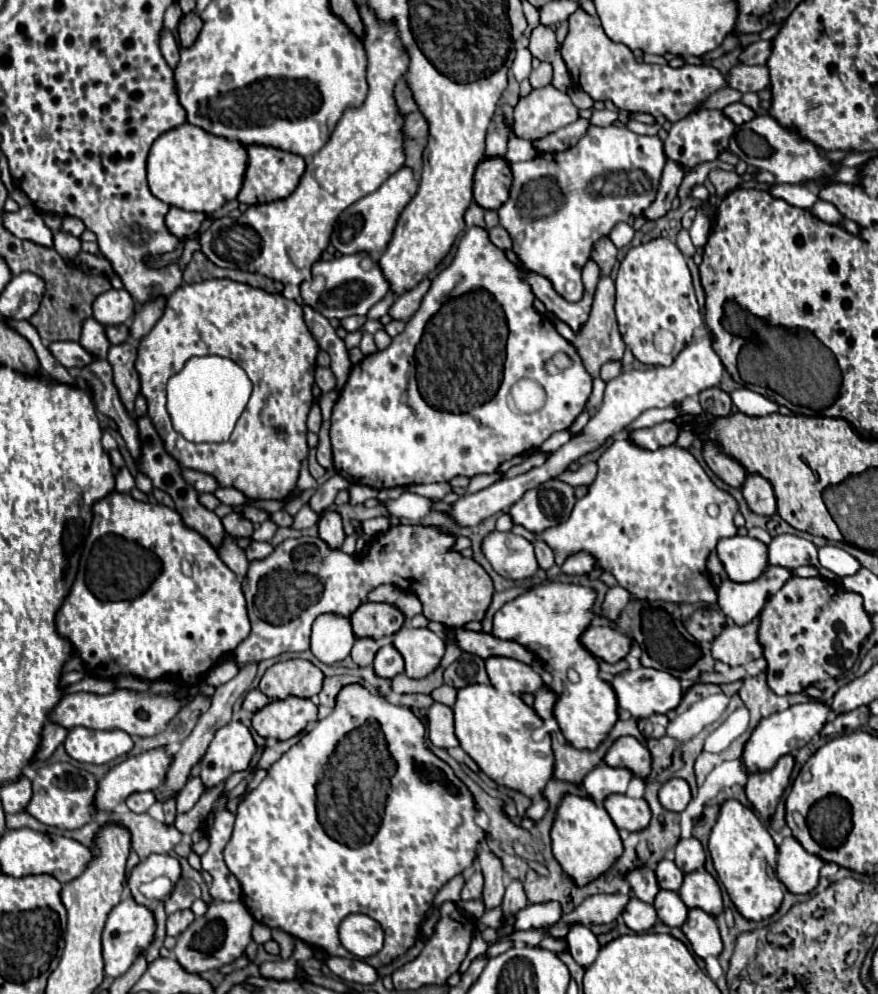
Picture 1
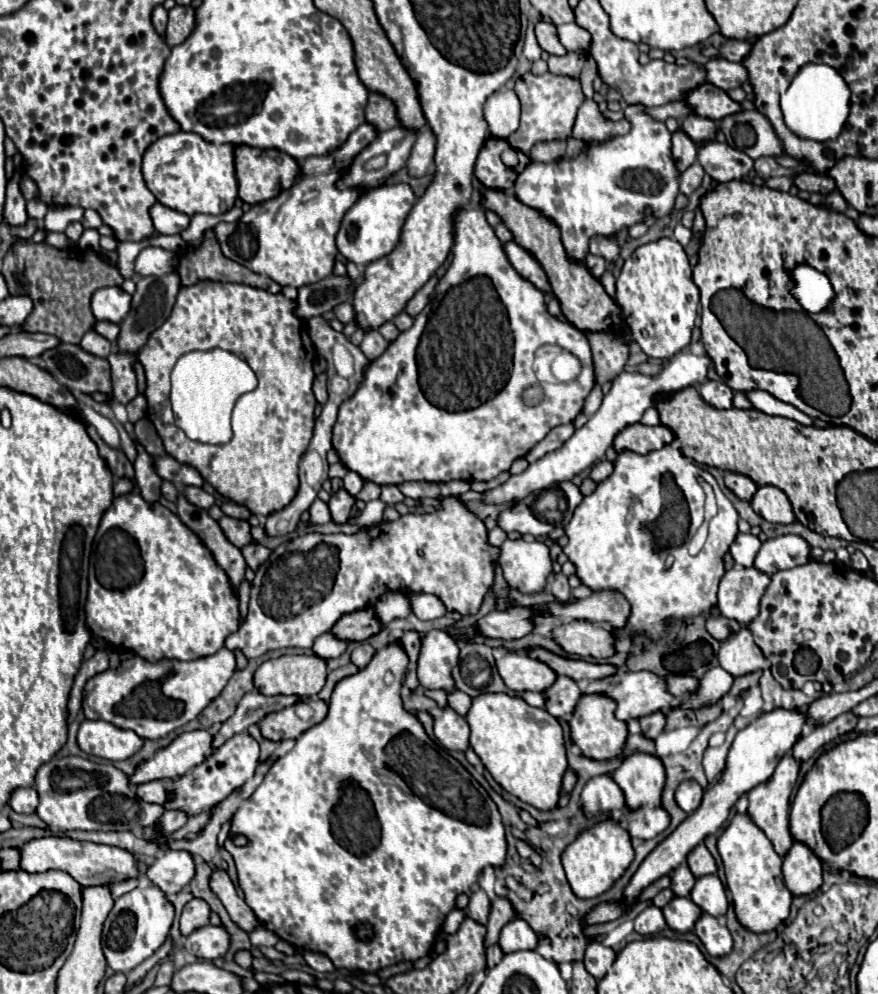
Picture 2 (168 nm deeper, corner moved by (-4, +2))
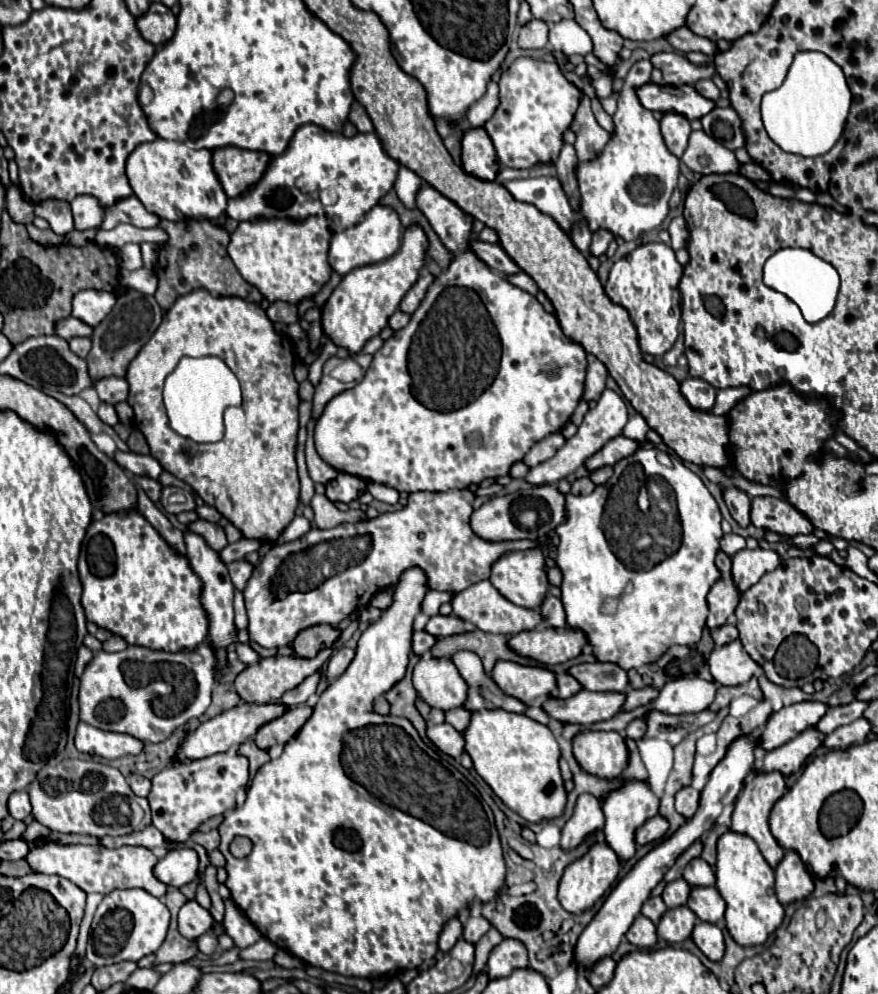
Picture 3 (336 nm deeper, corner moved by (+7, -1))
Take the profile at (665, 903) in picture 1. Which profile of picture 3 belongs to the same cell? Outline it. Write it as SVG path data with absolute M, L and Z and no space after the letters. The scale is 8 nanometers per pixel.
M675 907L669 909L659 925L657 925L657 935L661 939L665 939L667 943L679 943L691 937L693 929L697 925L697 915L693 915L693 911L689 911L689 907Z

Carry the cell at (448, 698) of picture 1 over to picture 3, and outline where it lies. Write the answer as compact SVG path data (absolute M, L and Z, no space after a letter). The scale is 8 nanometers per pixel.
M459 707L459 709L451 709L451 711L447 711L445 713L445 721L449 723L449 725L453 725L459 733L463 733L465 731L465 727L469 725L469 711L465 711L465 707Z

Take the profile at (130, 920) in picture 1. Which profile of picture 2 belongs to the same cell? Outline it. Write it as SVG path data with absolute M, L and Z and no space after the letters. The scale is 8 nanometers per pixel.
M156 886L134 888L132 892L116 898L114 908L110 910L104 922L104 932L102 932L102 948L108 966L114 972L124 972L124 974L134 970L140 962L150 958L160 948L160 944L166 940L170 932L172 920L174 920L174 908L166 900L162 890Z

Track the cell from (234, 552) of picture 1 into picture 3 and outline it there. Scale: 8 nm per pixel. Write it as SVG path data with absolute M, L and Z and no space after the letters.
M207 643L197 645L193 651L153 651L147 647L129 645L123 651L107 653L97 651L93 659L87 663L81 675L79 689L79 705L81 705L81 721L107 731L129 733L145 743L165 741L177 727L185 725L193 717L201 717L211 703L211 691L215 687L215 653Z

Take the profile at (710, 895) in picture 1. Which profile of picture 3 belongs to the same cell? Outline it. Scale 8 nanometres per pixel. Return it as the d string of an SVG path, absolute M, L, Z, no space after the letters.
M693 887L687 907L701 921L709 921L709 923L719 923L725 913L725 901L715 887Z

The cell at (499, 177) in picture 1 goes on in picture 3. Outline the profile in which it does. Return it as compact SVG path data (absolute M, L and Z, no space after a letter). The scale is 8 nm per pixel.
M483 127L467 129L461 139L461 163L463 169L479 179L493 181L499 171L499 161L493 143Z

